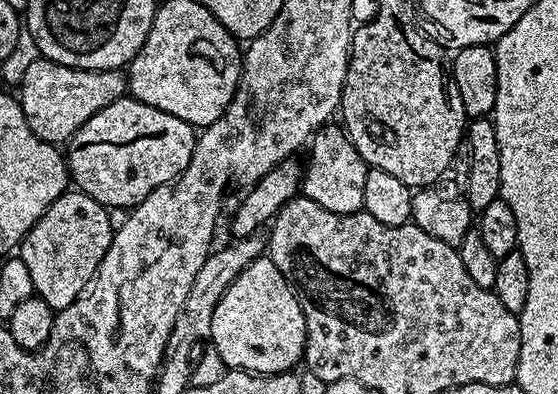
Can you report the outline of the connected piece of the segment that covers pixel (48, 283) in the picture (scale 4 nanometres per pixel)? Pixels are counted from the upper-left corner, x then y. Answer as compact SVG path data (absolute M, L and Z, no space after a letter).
M68 189L67 193L53 200L53 204L29 228L18 247L18 257L29 268L35 294L53 311L69 308L80 294L90 287L91 280L99 270L101 260L111 243L113 221L108 207L80 192Z

